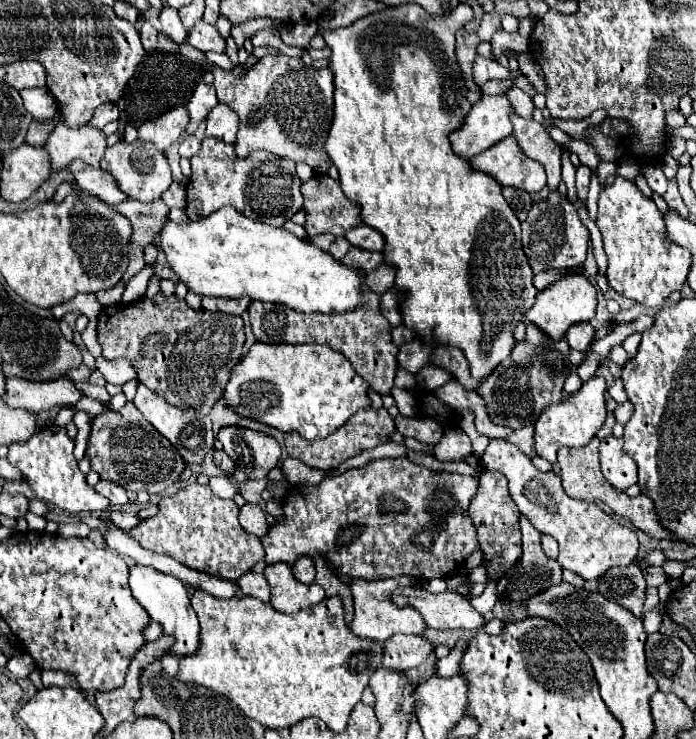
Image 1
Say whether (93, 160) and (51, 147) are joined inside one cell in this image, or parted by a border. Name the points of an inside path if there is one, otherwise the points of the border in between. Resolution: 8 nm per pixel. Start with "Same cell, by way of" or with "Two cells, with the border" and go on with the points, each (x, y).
Same cell, by way of (86, 157)

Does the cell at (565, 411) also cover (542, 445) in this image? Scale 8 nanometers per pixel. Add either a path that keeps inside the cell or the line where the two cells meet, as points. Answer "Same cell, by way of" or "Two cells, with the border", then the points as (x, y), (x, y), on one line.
Same cell, by way of (548, 427)

